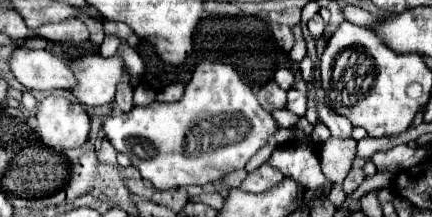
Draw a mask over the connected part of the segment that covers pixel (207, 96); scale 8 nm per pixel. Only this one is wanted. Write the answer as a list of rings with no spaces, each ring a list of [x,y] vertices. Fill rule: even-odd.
[[[201,61],[191,81],[185,85],[185,93],[179,101],[173,103],[149,103],[145,107],[133,107],[129,113],[115,113],[103,119],[103,129],[109,143],[125,153],[133,167],[141,173],[143,179],[151,181],[157,189],[177,189],[187,185],[209,185],[235,169],[243,169],[247,161],[267,143],[271,135],[279,129],[271,113],[263,111],[237,71],[225,63]]]

